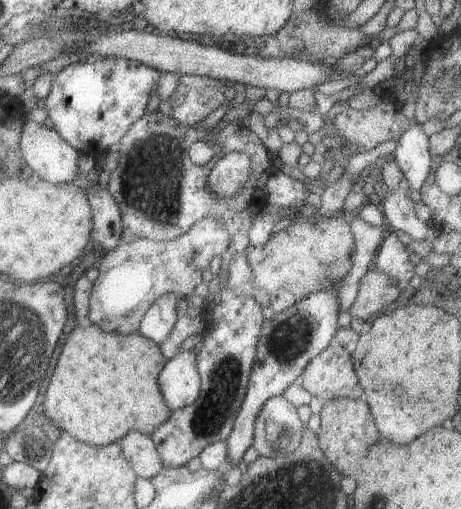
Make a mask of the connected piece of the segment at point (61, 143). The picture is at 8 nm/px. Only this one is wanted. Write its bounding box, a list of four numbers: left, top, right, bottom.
[21,119,84,184]

